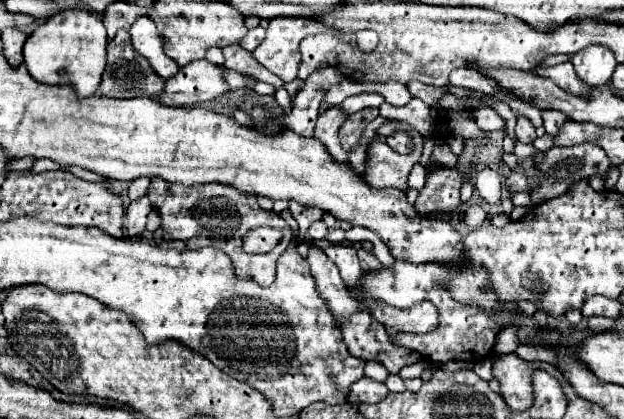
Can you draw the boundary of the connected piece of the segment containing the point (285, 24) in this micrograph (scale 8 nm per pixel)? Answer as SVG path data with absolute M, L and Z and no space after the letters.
M277 17L269 21L267 35L263 43L251 53L253 59L279 75L285 83L297 79L301 53L299 43L313 33L325 33L335 29L323 29L323 25L315 25L311 19L303 17Z

